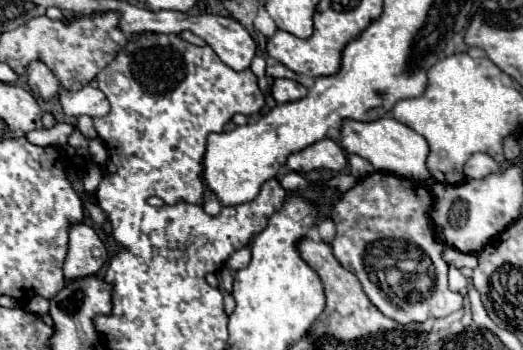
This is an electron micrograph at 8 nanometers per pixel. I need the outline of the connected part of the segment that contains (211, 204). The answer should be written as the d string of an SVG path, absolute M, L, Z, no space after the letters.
M210 190L210 192L208 192L208 196L204 198L204 210L208 210L208 214L216 216L216 214L220 212L220 208L222 208L220 200L218 200L218 198L216 198L216 194Z

